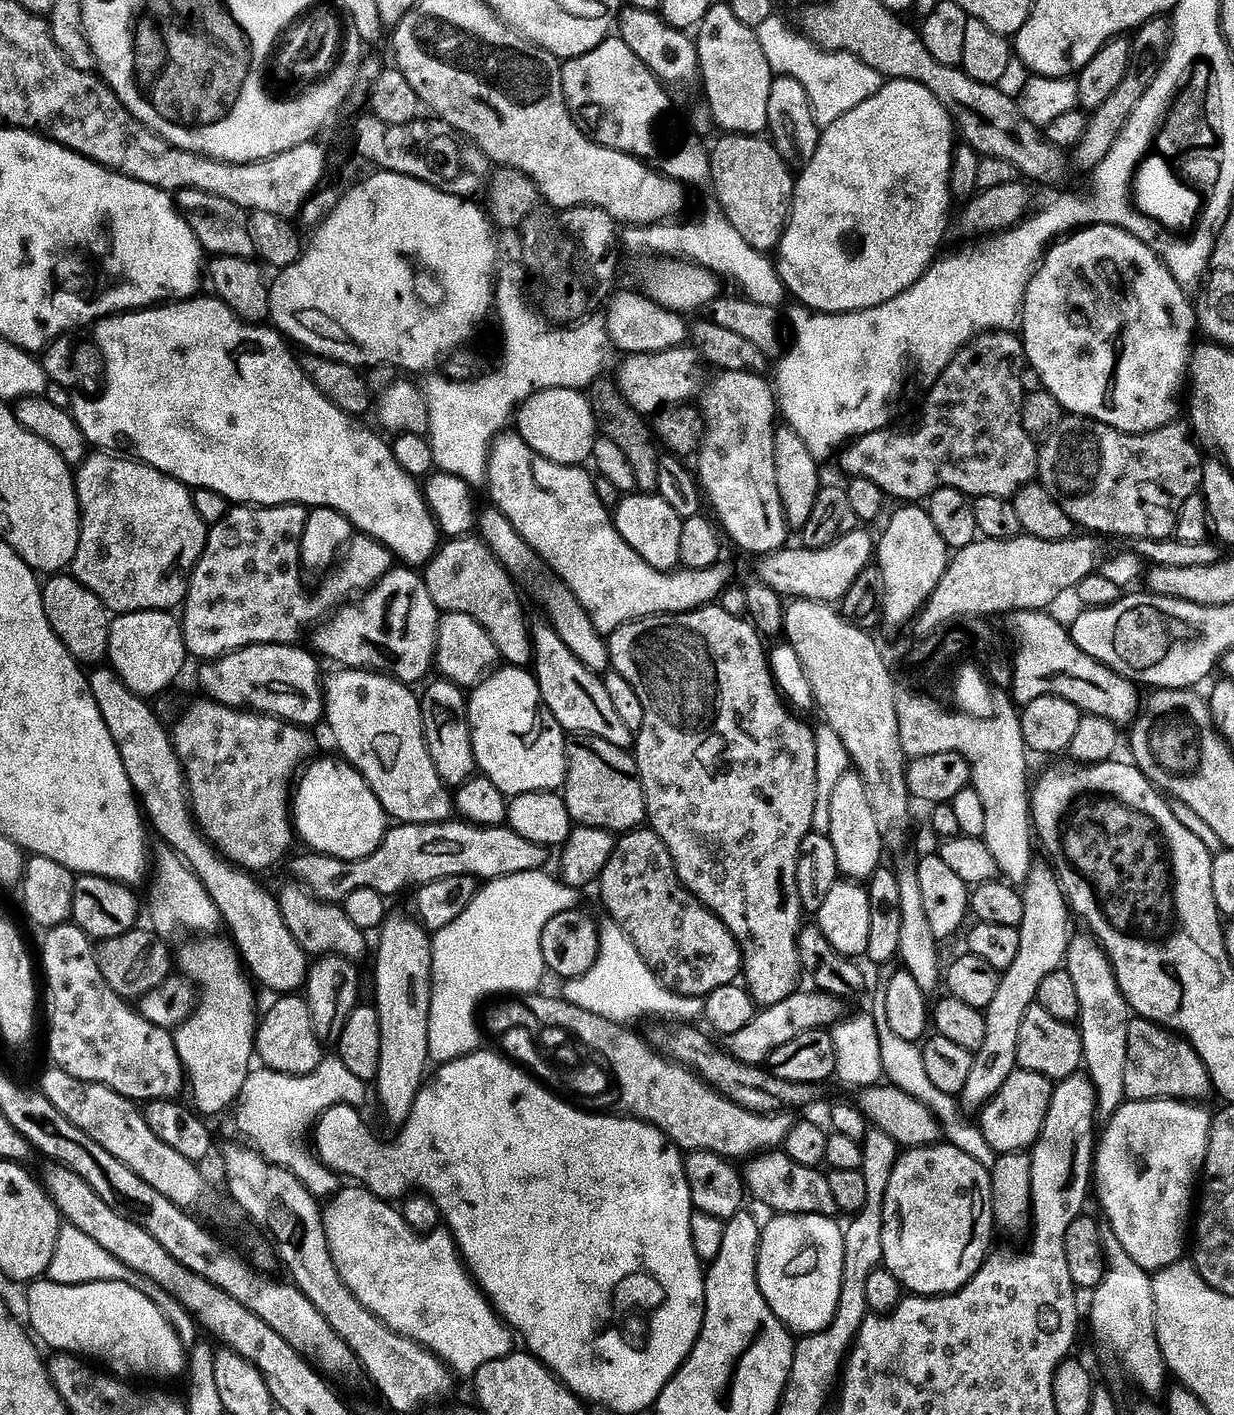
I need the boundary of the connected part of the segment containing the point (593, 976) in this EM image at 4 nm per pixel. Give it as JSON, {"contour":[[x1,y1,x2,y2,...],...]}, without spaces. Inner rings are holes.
{"contour":[[603,917,599,930,599,954,594,966,586,975,565,981,560,992,561,999,579,1006,582,1010,598,1014,610,1021,623,1024,644,1016,674,1018,677,1022,694,1022,704,1013,705,1001,697,996,684,996,666,987,652,967,645,962,633,943,631,936,622,930,612,917]]}

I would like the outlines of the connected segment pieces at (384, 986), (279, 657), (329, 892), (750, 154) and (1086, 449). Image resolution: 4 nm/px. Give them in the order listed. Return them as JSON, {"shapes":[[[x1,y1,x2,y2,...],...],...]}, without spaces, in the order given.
{"shapes":[[[391,915,381,926,380,940,376,952,376,1000,374,1007,379,1020,384,1020,384,1050,374,1081,374,1088,380,1095,380,1104,384,1107,384,1116,395,1126,403,1126,412,1112,416,1095,425,1083,424,1071,430,1068,428,1051,430,1050,430,1006,432,1005,433,952,429,931,413,917]],[[251,644,223,656,203,670,200,682,205,695,218,704,276,716,297,727,314,728,324,718,319,659,298,644]],[[462,820,436,824,399,823,386,831,379,847,358,861,344,861,319,854,300,856,292,864,297,881,317,901,340,904,354,890,378,890,386,898,406,886,421,886,448,877,470,875,479,880,496,880,533,871,540,846,522,838,505,825,477,827]],[[726,134,721,138,710,152,710,182,716,186,715,199,730,224,754,250,771,253,779,249,792,214,792,198,796,194,793,169,778,154,775,144,765,137]],[[1069,415,1065,419,1064,425,1053,434,1050,439,1043,441,1042,447,1038,452,1038,480,1047,488,1048,493,1056,499,1062,506,1064,513,1072,520,1073,525,1082,527,1092,534,1103,534,1108,536,1130,536,1137,540,1152,539,1166,540,1175,533,1176,524,1179,522,1180,511,1191,496,1197,495,1201,491,1204,470,1206,465,1205,458,1200,457,1200,448,1196,445,1196,440,1192,437,1192,432,1181,422,1173,422,1160,428,1156,432,1119,432,1117,428,1106,426,1097,420,1088,420,1084,416]]]}

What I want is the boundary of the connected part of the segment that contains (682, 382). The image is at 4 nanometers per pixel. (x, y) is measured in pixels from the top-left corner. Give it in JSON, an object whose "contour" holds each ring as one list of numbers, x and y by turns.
{"contour":[[685,346,666,350,658,354,628,356,620,368,618,383,624,391,624,397,638,411,655,414,669,406,684,406,701,395,706,384,704,372,700,369,702,357,695,347]]}

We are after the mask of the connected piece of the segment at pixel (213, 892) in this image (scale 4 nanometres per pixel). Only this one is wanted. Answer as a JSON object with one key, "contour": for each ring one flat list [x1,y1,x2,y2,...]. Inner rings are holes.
{"contour":[[100,666,93,672,96,673,91,673,90,676,92,697,106,722,106,730,110,730,110,738,114,738,114,746,118,746,118,754,122,754,122,766,126,766,126,774,151,829,153,826,157,834,168,843,165,845,188,865,202,886,206,886,206,892,220,911,226,930,228,928,232,934,231,941,240,953,251,979,281,995,303,989,310,962,305,955,294,949,296,939,282,918,279,899,273,893,271,896,256,881,259,879,253,873,229,864,197,828,188,798,188,781,184,779,184,768,172,746,166,724,164,728,163,722,156,717,155,710,148,705,151,703,143,696,135,696,116,677,111,667],[284,948,288,949,284,952],[284,980,288,980,292,988]]}

